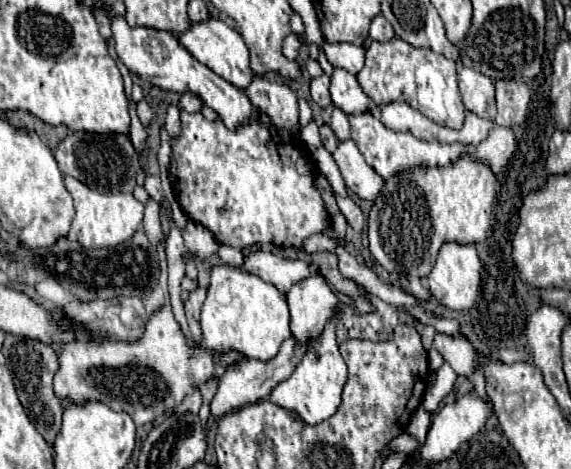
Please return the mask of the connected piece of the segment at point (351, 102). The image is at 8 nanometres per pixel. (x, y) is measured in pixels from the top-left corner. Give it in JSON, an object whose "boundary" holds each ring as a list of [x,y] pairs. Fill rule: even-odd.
{"boundary":[[[336,67],[330,81],[332,81],[332,85],[330,85],[332,101],[344,113],[358,115],[358,113],[366,113],[370,109],[376,109],[376,103],[370,101],[370,97],[362,91],[356,75]]]}

